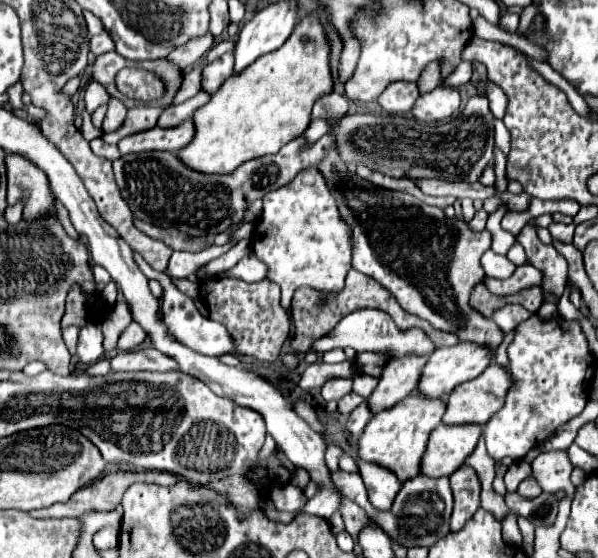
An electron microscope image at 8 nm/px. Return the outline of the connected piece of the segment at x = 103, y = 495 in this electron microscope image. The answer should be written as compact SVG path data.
M159 471L107 473L103 479L97 479L95 483L87 485L87 489L79 489L69 499L69 503L65 503L65 505L57 503L47 509L37 509L37 511L31 511L31 515L39 517L39 519L47 519L47 517L77 517L91 509L111 511L117 507L117 501L121 501L121 497L129 489L129 485L133 485L137 481L151 481L157 485L171 487L177 483L177 477L171 473L159 473Z

